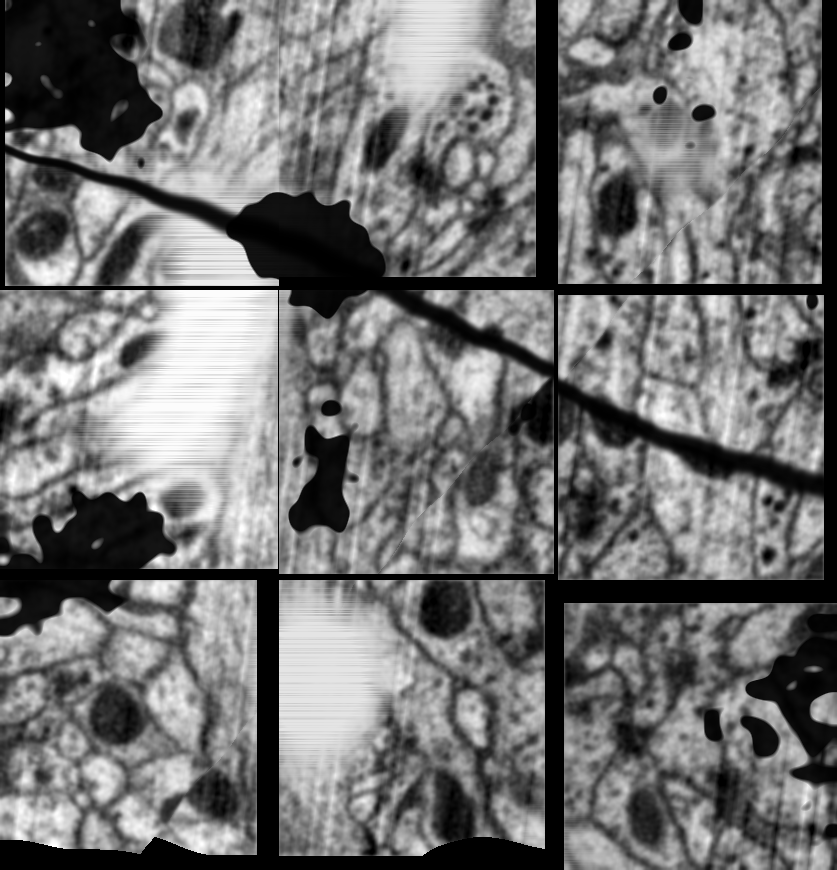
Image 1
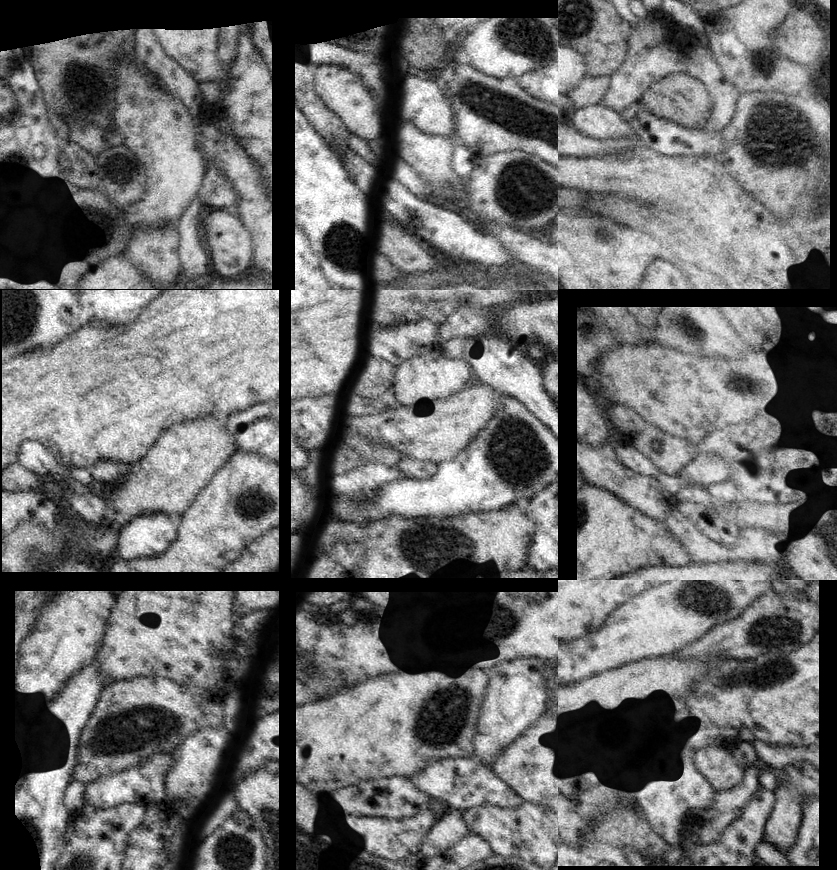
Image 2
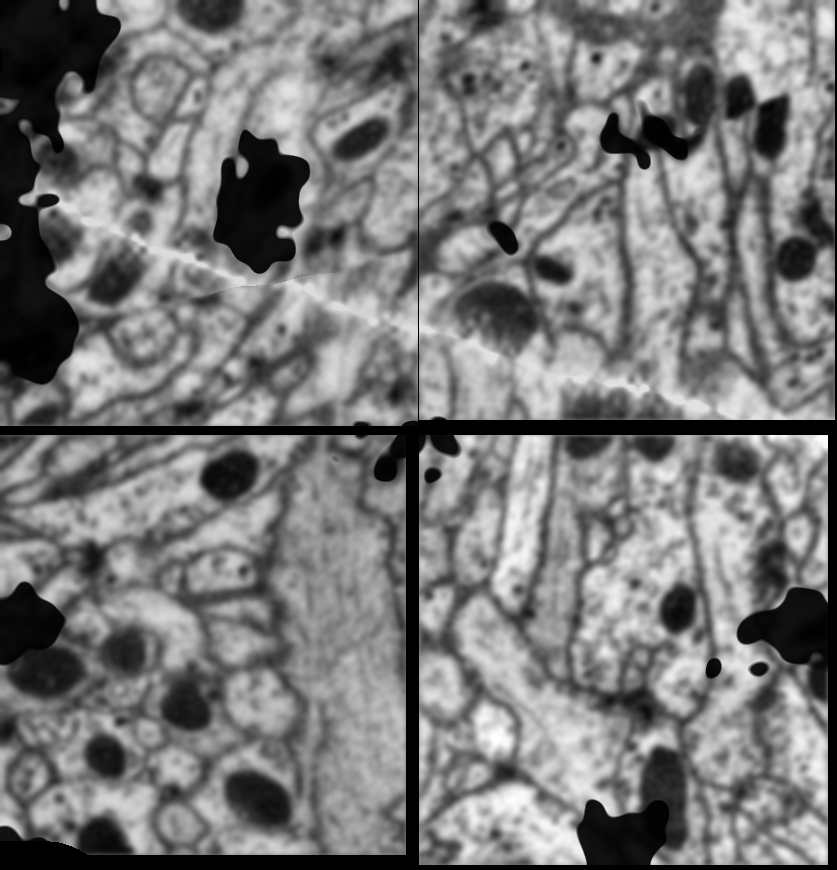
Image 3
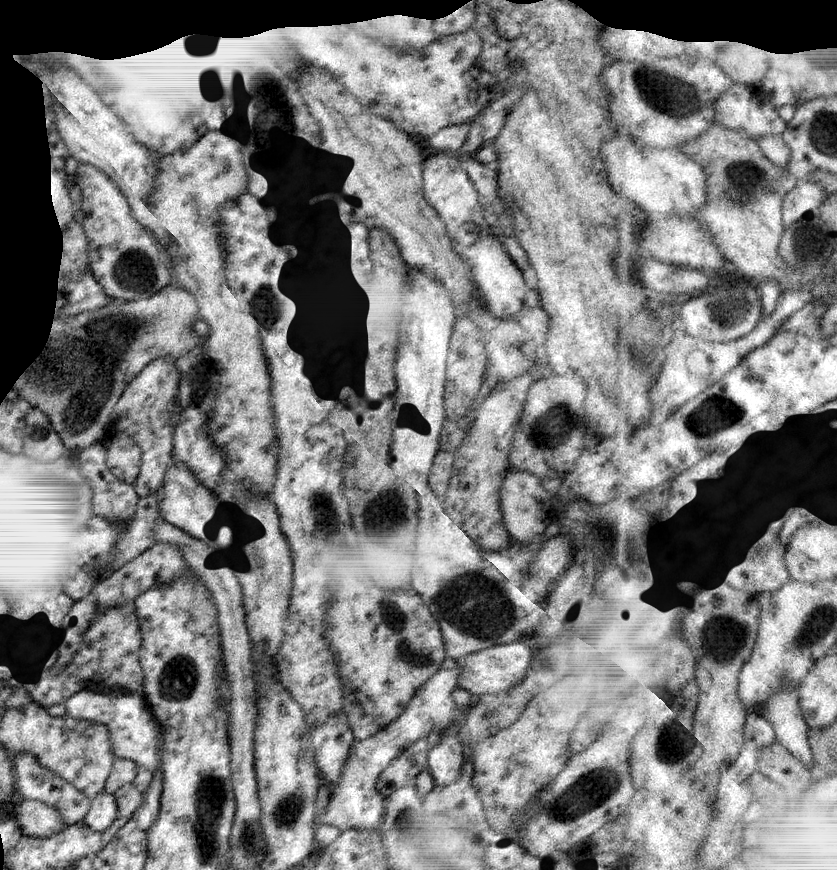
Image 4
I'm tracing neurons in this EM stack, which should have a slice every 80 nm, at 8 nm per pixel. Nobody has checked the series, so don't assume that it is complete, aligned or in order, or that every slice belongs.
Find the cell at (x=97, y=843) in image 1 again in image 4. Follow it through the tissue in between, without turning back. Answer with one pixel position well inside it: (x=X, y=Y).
(x=745, y=63)

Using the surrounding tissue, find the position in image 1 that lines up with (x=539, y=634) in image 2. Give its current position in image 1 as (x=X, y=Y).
(x=620, y=378)

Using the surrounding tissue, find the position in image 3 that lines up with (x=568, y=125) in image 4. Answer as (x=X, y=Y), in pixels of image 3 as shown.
(x=365, y=770)

